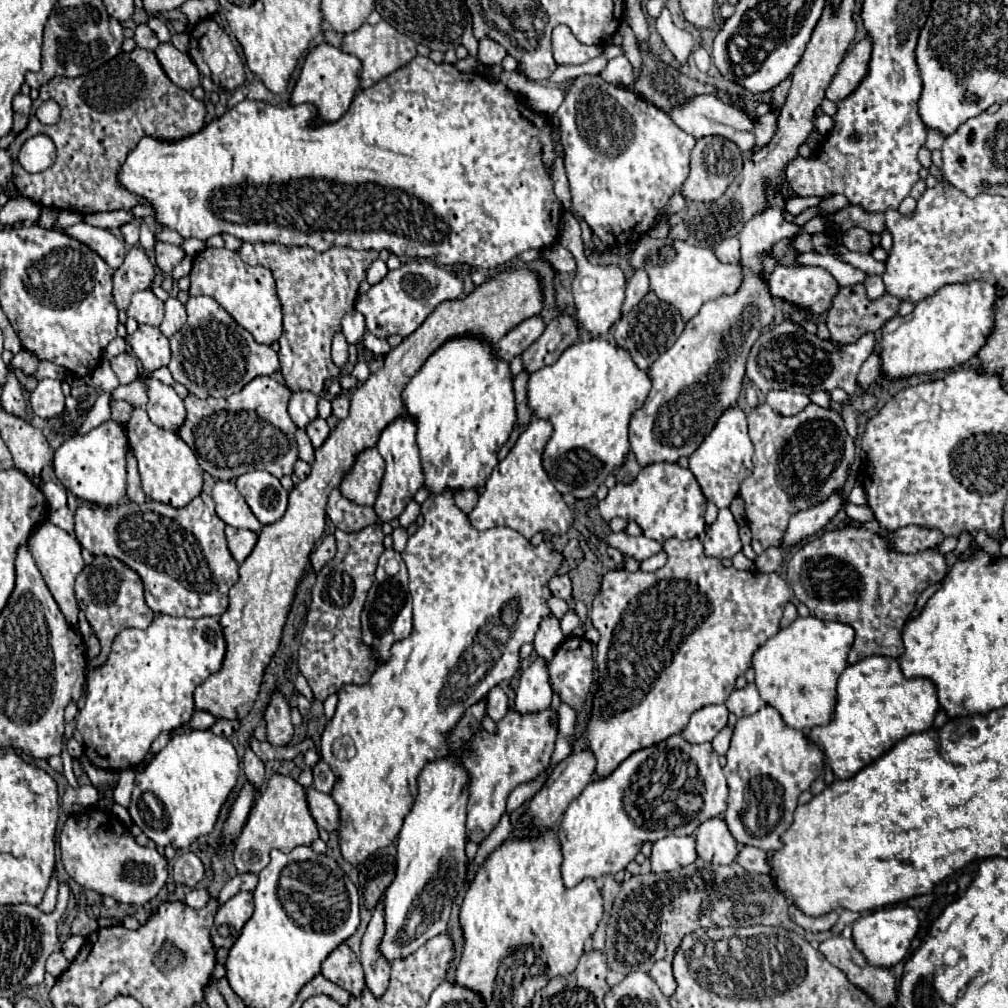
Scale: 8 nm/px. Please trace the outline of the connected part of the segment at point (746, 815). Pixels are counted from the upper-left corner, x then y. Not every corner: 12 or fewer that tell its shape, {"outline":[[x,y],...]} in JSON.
{"outline":[[766,705],[726,759],[740,845],[778,851],[824,751]]}

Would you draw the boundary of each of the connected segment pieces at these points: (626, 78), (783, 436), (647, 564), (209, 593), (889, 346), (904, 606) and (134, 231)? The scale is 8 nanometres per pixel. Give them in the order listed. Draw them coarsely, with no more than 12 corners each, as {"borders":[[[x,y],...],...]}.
{"borders":[[[624,55],[610,59],[600,75],[612,85],[634,87],[632,65]],[[834,409],[748,415],[740,485],[752,537],[840,489],[854,441]],[[664,551],[640,563],[640,571],[660,569],[666,563]],[[214,499],[76,509],[156,613],[228,609],[238,563]],[[948,283],[882,331],[890,379],[966,363],[996,287]],[[860,527],[796,551],[786,579],[814,617],[854,627],[848,663],[904,653],[900,625],[942,581]],[[124,223],[120,227],[130,247],[138,245],[138,225]]]}

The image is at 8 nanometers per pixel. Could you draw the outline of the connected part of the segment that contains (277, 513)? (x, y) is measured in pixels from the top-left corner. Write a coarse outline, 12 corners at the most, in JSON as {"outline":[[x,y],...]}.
{"outline":[[250,471],[236,487],[262,525],[284,515],[288,491],[274,475]]}

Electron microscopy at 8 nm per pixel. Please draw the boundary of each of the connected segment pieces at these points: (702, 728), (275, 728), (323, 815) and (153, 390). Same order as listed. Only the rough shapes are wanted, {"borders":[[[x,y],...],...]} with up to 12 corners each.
{"borders":[[[706,705],[682,735],[690,743],[712,741],[726,727],[726,705]],[[276,687],[264,711],[266,737],[286,745],[294,735],[290,705]],[[308,787],[308,805],[318,827],[340,827],[340,809],[330,793]],[[148,379],[146,411],[154,425],[178,431],[186,421],[176,391]]]}

